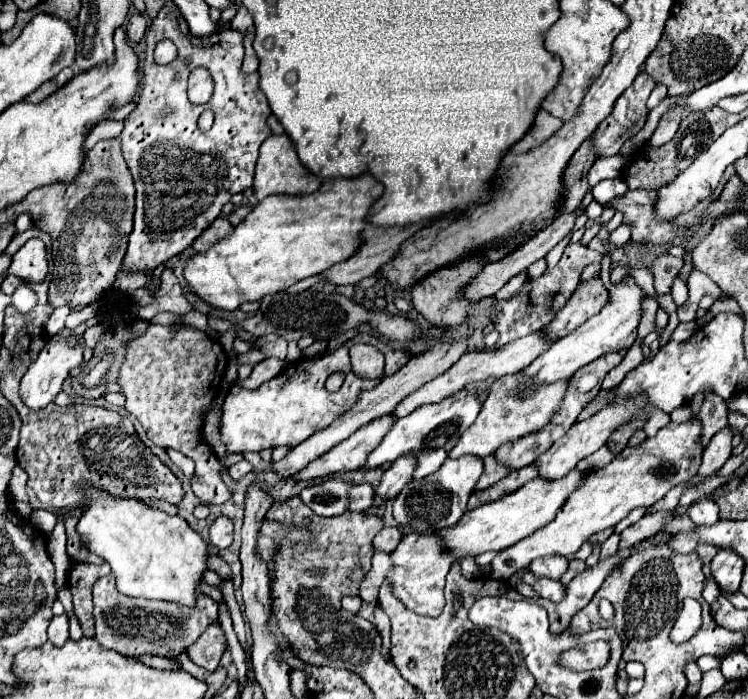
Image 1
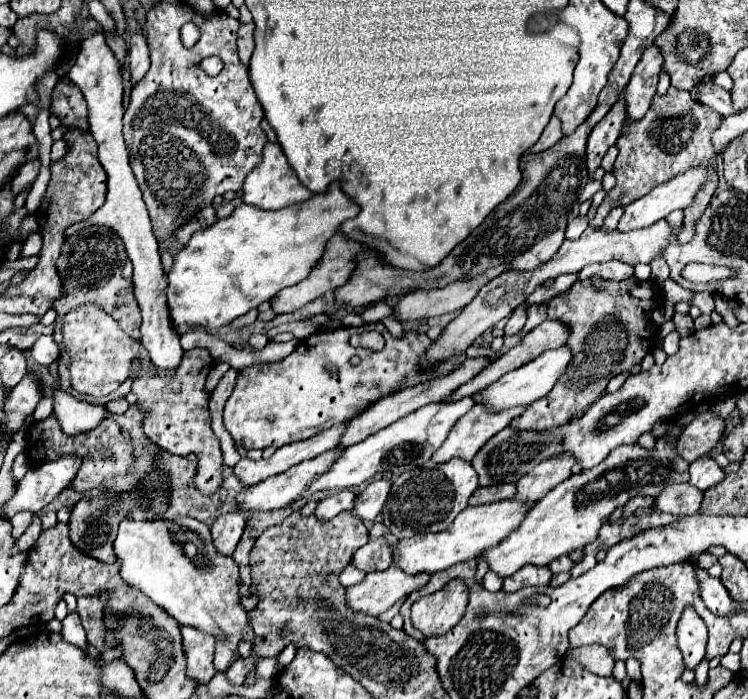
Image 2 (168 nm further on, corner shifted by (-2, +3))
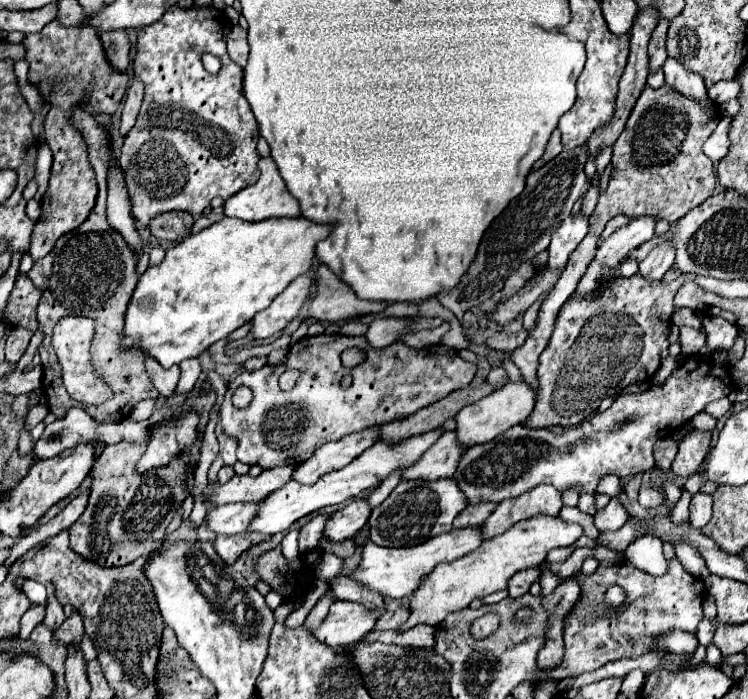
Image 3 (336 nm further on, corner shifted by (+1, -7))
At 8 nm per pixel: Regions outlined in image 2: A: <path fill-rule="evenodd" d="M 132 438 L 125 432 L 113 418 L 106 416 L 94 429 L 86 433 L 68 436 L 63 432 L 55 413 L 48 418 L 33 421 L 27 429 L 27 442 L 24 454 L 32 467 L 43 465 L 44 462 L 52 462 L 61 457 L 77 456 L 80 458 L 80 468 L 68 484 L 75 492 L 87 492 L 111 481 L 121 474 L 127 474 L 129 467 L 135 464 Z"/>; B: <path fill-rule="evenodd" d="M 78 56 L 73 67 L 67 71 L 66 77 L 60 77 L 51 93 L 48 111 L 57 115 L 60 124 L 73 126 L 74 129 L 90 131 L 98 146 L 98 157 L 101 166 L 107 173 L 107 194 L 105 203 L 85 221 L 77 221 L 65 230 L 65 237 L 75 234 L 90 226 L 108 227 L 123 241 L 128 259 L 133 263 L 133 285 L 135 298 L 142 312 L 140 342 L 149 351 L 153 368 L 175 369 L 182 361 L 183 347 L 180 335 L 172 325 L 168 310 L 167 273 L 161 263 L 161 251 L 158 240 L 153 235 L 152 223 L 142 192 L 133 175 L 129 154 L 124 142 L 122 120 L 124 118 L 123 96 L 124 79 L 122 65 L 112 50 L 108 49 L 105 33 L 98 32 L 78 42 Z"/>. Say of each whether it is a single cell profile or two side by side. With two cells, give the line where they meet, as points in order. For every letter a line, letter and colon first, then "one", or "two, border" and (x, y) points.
A: one
B: two, border (65, 77), (81, 91), (87, 107), (89, 130)

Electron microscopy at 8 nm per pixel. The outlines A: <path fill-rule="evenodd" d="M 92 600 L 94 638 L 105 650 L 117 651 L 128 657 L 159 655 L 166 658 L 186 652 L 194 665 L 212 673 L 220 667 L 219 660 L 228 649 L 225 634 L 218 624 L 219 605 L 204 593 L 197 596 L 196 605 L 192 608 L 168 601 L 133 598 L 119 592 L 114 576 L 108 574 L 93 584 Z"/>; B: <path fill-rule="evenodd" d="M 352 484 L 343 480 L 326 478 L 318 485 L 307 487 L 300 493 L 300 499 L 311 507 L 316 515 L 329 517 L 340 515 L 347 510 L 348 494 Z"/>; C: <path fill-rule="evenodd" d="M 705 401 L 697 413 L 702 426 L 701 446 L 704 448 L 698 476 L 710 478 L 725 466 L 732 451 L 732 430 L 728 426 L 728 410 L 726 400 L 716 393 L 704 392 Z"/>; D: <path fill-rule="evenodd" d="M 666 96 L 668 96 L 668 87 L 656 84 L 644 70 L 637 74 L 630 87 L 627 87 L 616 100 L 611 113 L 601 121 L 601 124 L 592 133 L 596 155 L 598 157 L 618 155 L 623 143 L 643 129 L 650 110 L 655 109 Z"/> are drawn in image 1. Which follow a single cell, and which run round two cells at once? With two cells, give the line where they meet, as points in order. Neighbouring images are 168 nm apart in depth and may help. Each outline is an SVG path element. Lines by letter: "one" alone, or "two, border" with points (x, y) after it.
A: two, border (217, 624), (212, 623), (186, 651)
B: one
C: two, border (728, 426), (722, 428), (706, 444), (705, 448)
D: two, border (655, 83), (645, 103), (649, 110)

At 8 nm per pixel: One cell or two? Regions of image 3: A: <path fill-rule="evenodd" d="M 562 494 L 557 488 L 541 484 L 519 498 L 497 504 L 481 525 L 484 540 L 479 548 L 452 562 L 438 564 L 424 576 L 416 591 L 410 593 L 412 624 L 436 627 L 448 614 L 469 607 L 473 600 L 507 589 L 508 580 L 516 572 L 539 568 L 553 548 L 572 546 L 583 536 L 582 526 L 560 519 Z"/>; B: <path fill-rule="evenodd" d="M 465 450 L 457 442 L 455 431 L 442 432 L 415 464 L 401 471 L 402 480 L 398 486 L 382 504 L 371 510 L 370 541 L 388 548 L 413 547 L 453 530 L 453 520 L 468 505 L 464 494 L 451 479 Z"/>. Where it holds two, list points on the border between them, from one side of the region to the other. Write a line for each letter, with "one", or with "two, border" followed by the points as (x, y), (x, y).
A: two, border (558, 516), (532, 515), (528, 519), (517, 521), (502, 533), (484, 540)
B: two, border (450, 477), (440, 477), (432, 481), (424, 479), (402, 480)

